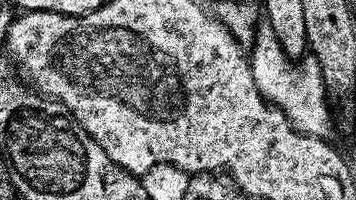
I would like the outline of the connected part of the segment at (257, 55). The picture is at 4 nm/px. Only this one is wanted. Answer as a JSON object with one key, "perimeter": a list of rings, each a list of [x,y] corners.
{"perimeter":[[[267,24],[258,25],[257,33],[251,43],[249,54],[251,76],[255,76],[255,88],[272,106],[278,106],[287,116],[287,120],[299,132],[310,134],[312,138],[330,137],[335,118],[331,113],[329,98],[325,94],[323,76],[319,72],[319,64],[312,56],[305,56],[296,62],[291,60],[279,48],[279,40],[275,40],[275,32]]]}

